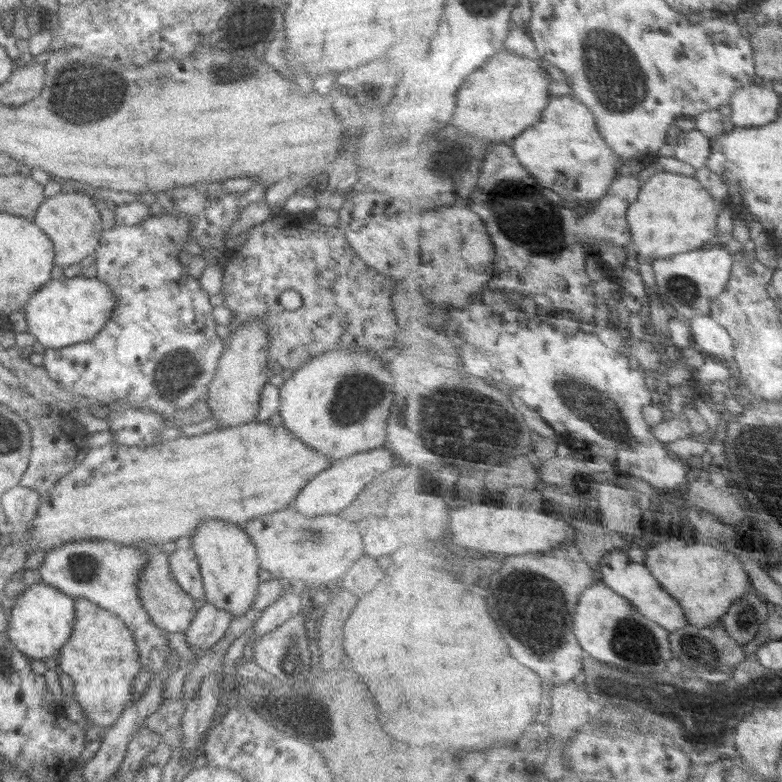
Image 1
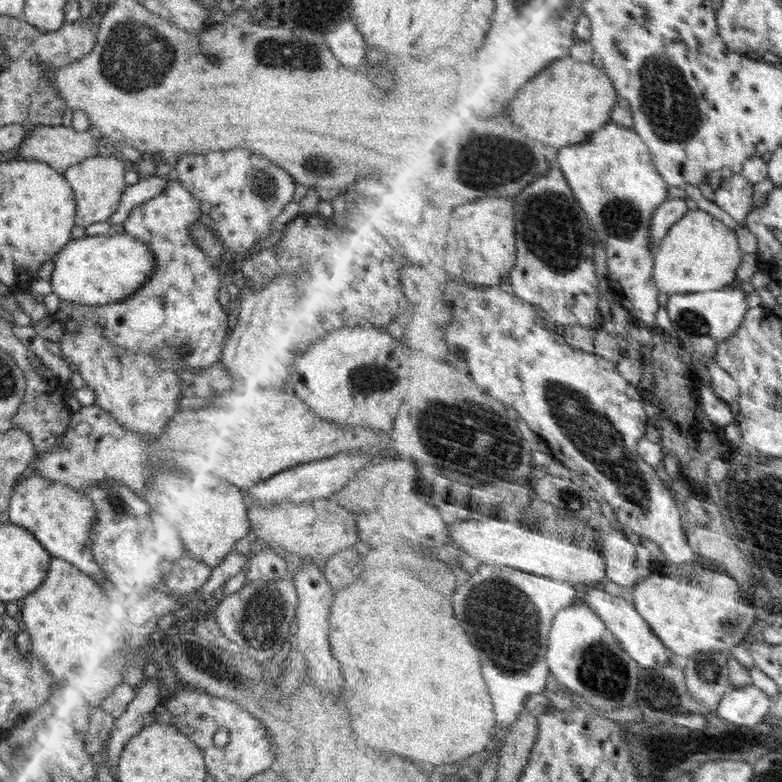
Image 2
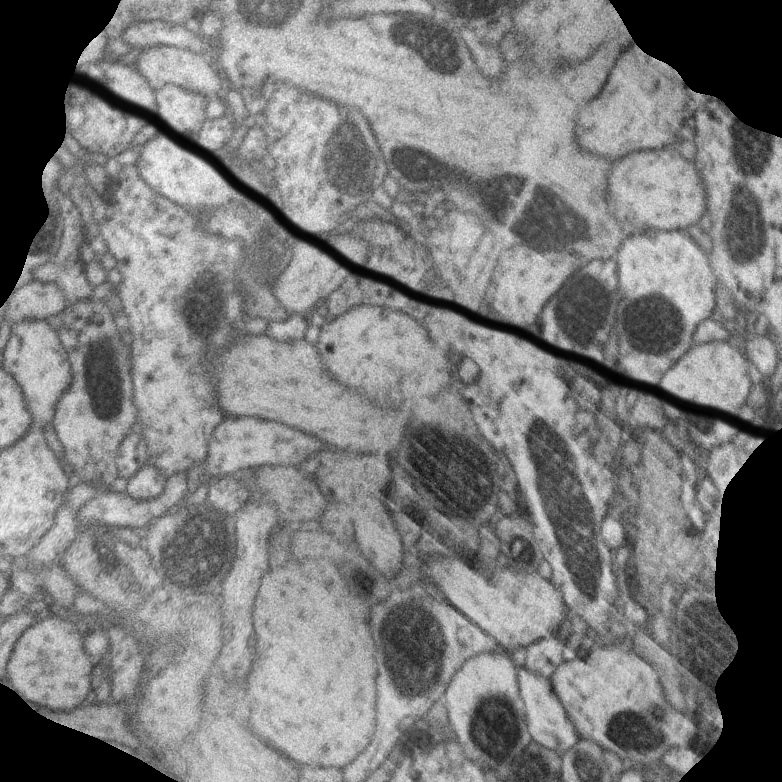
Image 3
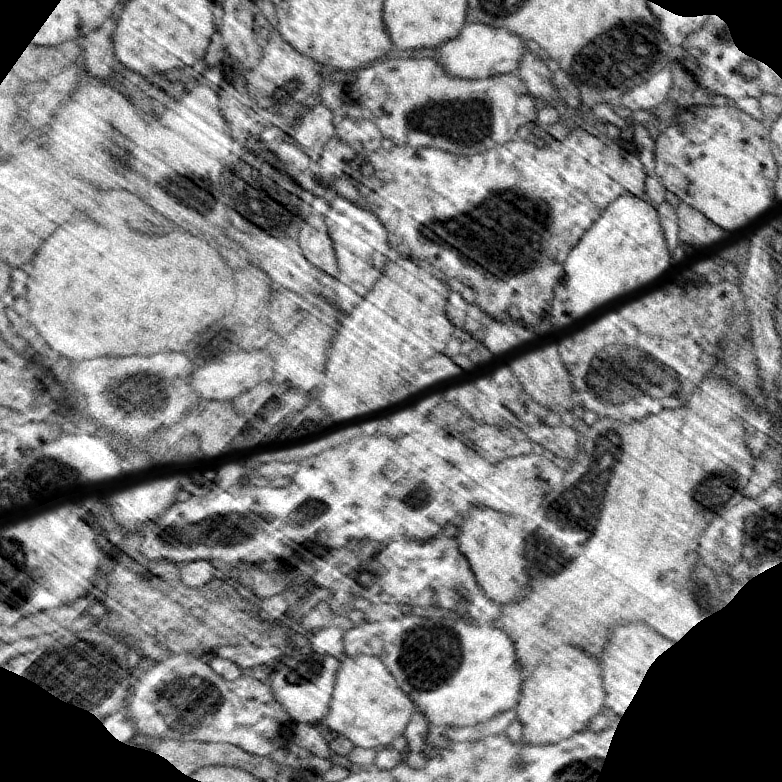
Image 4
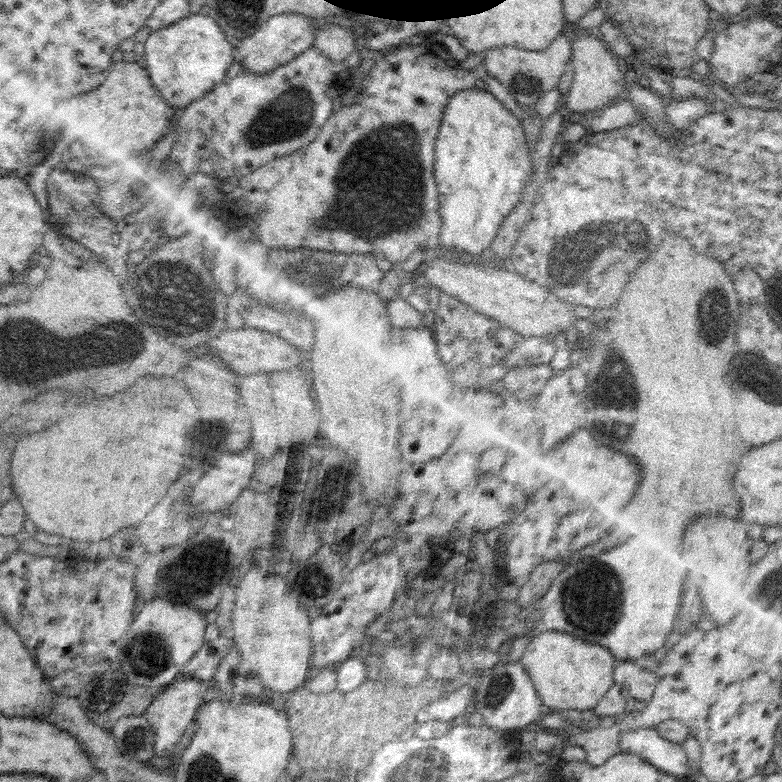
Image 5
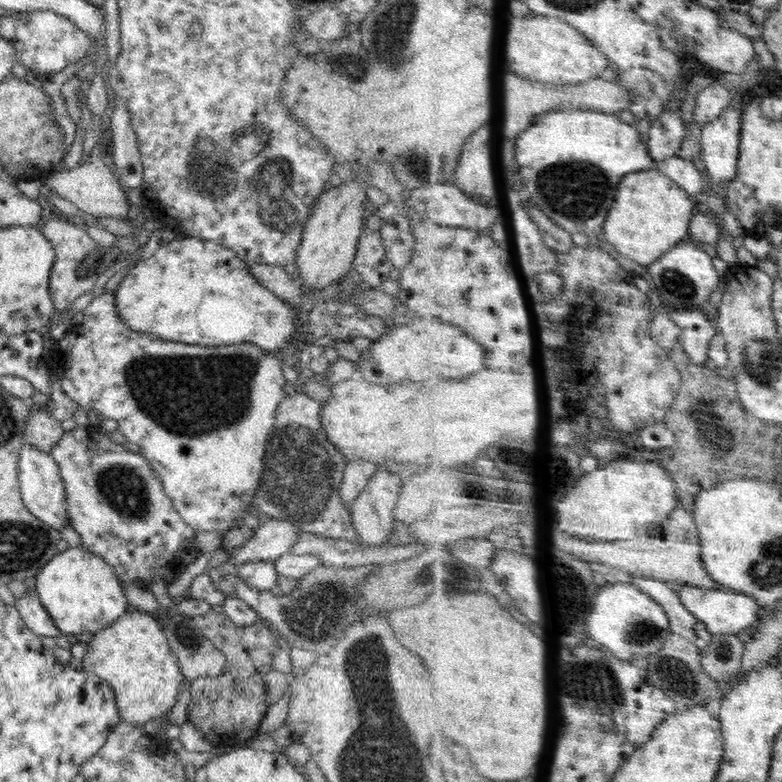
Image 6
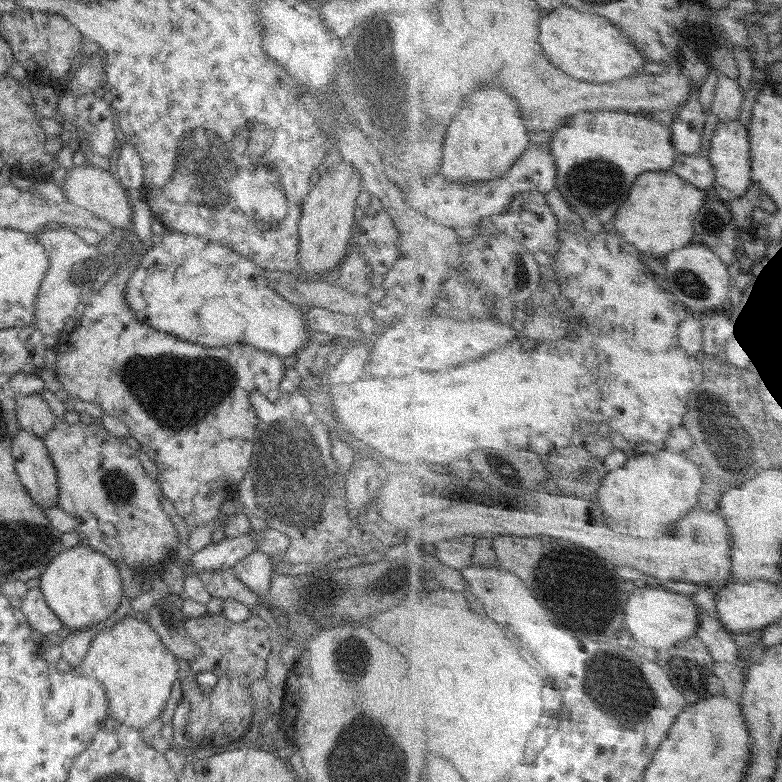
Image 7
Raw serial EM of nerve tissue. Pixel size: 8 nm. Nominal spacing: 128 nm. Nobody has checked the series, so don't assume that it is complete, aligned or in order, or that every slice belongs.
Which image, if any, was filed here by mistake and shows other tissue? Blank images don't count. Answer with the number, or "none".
none

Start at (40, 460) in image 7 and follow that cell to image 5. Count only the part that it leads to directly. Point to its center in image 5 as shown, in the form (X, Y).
(277, 41)

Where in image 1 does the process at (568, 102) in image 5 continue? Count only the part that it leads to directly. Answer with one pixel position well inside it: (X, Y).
(21, 195)

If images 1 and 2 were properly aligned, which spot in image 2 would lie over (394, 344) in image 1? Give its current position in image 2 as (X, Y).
(406, 339)

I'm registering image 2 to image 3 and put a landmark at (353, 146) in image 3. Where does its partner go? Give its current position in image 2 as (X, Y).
(268, 172)

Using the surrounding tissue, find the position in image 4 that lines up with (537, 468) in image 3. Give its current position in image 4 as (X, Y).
(280, 503)

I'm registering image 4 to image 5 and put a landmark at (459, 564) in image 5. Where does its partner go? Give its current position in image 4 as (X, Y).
(339, 551)

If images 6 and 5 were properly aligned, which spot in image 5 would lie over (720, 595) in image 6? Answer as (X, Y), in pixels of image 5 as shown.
(186, 735)

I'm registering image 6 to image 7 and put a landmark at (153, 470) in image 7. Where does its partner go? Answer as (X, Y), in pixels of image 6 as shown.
(158, 470)

